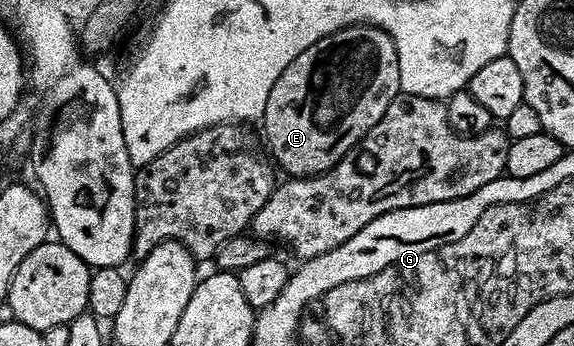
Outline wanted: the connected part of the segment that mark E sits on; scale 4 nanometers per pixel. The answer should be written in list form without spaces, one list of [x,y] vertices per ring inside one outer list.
[[[356,25],[342,27],[340,31],[334,31],[331,35],[321,37],[316,43],[309,45],[309,49],[305,49],[301,53],[301,57],[289,61],[289,65],[283,70],[281,77],[277,77],[273,89],[269,89],[269,101],[265,101],[265,113],[261,120],[261,126],[263,126],[264,133],[267,134],[267,147],[271,150],[270,158],[273,160],[274,166],[280,172],[283,170],[284,176],[296,179],[307,179],[310,175],[323,174],[333,165],[337,165],[337,161],[341,161],[341,157],[345,157],[345,153],[349,153],[349,149],[353,149],[353,145],[360,143],[365,137],[365,133],[369,133],[369,129],[373,129],[373,125],[377,125],[377,121],[381,121],[381,117],[385,117],[385,109],[389,109],[389,105],[398,94],[400,94],[399,62],[397,61],[395,43],[389,37],[389,33],[385,33],[380,27]]]

